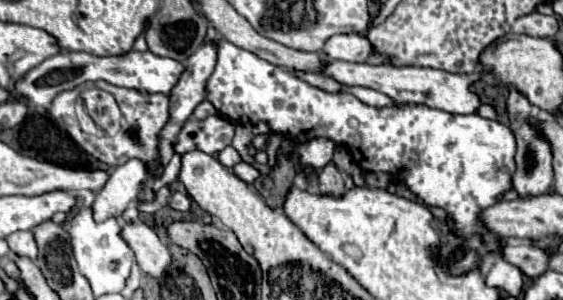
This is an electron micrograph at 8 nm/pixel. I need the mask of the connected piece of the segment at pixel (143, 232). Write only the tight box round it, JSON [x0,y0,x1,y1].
[123,224,171,276]

